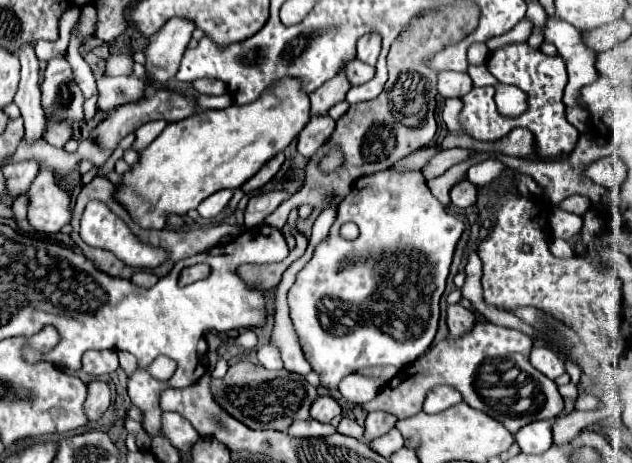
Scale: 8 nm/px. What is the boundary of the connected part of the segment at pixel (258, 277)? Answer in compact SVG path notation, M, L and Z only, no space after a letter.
M289 253L289 259L281 261L281 263L273 263L273 265L247 265L245 271L241 273L243 279L247 283L255 283L255 285L265 285L265 287L275 287L281 281L283 271L295 261L299 259L303 253Z

